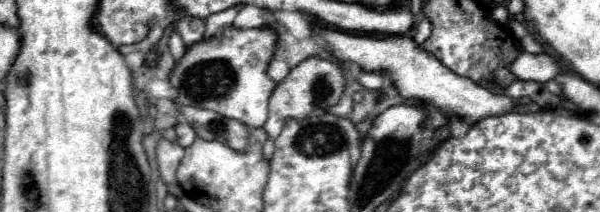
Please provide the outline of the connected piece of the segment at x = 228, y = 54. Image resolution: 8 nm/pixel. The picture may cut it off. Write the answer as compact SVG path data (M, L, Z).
M227 27L221 37L209 37L185 49L183 57L171 71L171 85L179 91L175 103L179 107L193 105L211 109L229 119L237 119L247 127L263 127L267 119L269 97L275 81L269 77L267 67L277 49L277 31L271 27L239 29Z

